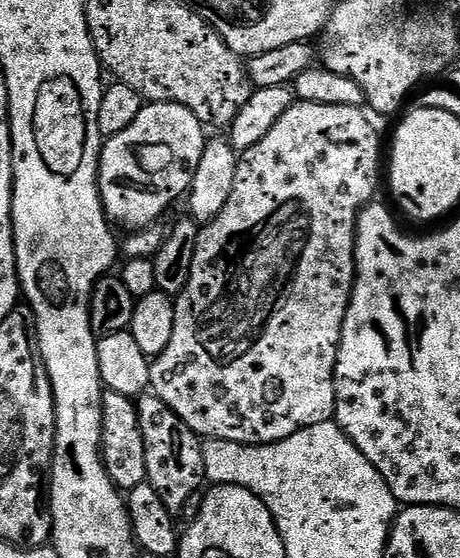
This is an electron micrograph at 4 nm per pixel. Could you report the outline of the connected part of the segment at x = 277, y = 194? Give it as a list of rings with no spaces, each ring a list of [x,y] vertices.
[[[300,101],[293,102],[287,109],[287,113],[283,113],[283,117],[279,117],[279,121],[275,121],[275,125],[271,125],[271,133],[267,133],[267,137],[263,137],[263,141],[251,145],[251,149],[244,151],[240,158],[238,158],[235,181],[226,205],[224,205],[222,212],[217,217],[209,223],[204,224],[198,230],[197,244],[195,245],[195,261],[191,261],[191,281],[187,281],[187,285],[181,290],[180,295],[176,296],[173,304],[173,308],[175,309],[175,329],[171,332],[171,342],[168,343],[167,349],[163,349],[163,353],[156,355],[152,362],[150,362],[149,385],[152,394],[158,395],[182,419],[187,425],[187,429],[194,431],[202,440],[222,439],[223,441],[231,441],[232,443],[247,443],[250,445],[278,443],[295,433],[299,433],[303,429],[307,429],[311,425],[328,423],[336,416],[337,390],[333,381],[335,379],[335,369],[337,368],[337,347],[341,343],[341,326],[345,320],[345,314],[349,308],[349,298],[353,292],[355,252],[357,249],[357,216],[360,215],[362,207],[367,207],[370,203],[374,202],[376,195],[373,194],[377,191],[377,178],[380,175],[382,178],[383,175],[381,139],[377,136],[377,131],[373,128],[373,123],[368,117],[370,118],[362,108],[352,107],[351,105],[315,105],[314,103],[303,103]]]

